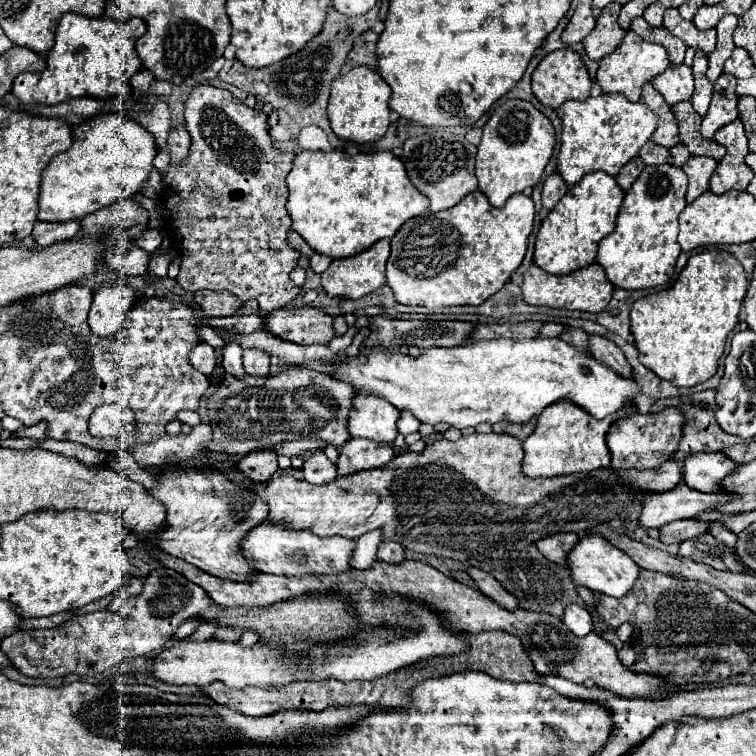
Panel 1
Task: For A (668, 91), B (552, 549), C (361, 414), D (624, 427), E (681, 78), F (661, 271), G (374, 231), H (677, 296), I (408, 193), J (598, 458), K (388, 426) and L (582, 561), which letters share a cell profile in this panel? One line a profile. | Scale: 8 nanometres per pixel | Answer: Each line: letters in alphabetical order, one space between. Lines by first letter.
A E
B
C K
D
F
G I
H
J
L

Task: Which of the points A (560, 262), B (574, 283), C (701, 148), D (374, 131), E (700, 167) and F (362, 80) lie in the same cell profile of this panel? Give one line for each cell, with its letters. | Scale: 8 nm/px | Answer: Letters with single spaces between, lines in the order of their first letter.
A
B
C
D F
E

